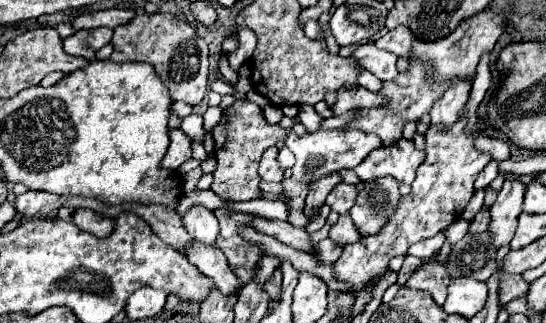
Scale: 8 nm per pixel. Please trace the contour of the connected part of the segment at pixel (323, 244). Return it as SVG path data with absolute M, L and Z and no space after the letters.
M325 238L325 240L321 240L321 242L317 244L315 256L317 256L323 264L331 264L331 262L335 262L335 260L341 256L341 252L343 252L343 246L341 246L341 244L333 242L331 238Z

